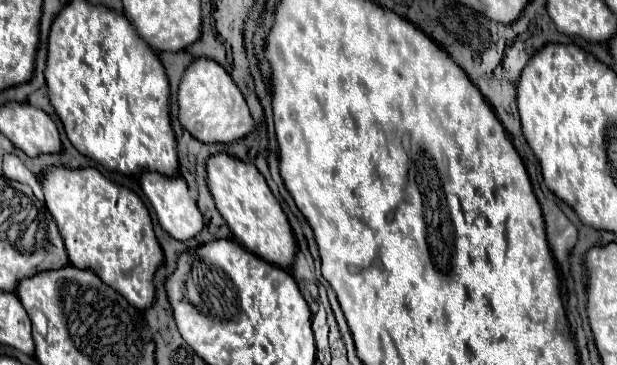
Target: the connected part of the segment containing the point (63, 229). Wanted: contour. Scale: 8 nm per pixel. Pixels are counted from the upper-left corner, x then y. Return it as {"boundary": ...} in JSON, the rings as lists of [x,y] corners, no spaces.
{"boundary":[[[52,167],[44,173],[42,179],[46,207],[52,213],[70,257],[70,263],[80,269],[92,269],[108,283],[114,291],[120,291],[128,303],[136,309],[148,309],[154,303],[154,273],[164,261],[162,247],[154,235],[150,213],[144,201],[130,189],[120,187],[108,181],[98,169],[82,167],[82,169],[68,169],[68,167]]]}

